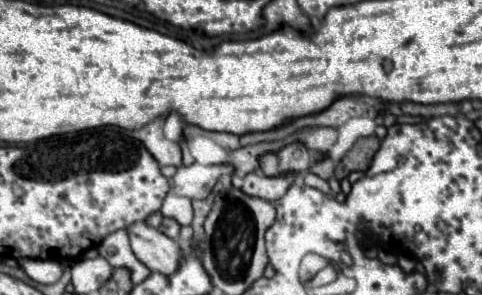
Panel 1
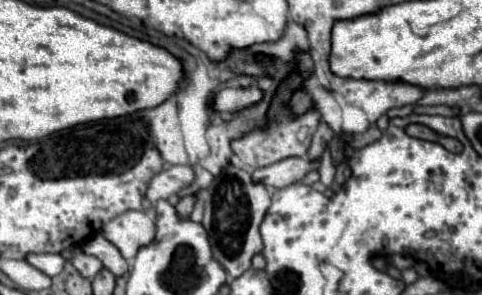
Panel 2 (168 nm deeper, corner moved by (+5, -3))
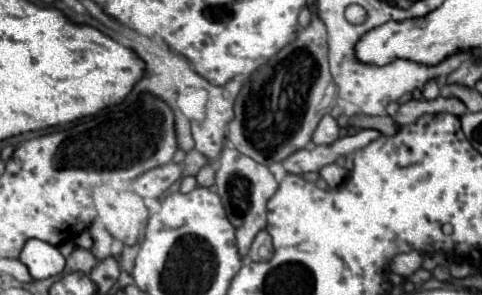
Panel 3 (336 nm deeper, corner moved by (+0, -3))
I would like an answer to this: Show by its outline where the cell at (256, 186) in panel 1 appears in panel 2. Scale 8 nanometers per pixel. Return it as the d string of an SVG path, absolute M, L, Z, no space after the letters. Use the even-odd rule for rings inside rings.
M287 157L273 165L255 169L253 179L267 187L281 189L281 187L293 185L293 183L299 183L309 171L317 171L319 163L321 163L319 159L311 161L311 159L303 159L303 157Z

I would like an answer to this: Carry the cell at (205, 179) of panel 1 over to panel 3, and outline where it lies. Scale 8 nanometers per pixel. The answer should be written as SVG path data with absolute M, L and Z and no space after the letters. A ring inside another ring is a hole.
M166 163L162 167L150 169L148 173L140 175L132 181L130 189L140 197L162 197L178 179L182 177L182 165Z

